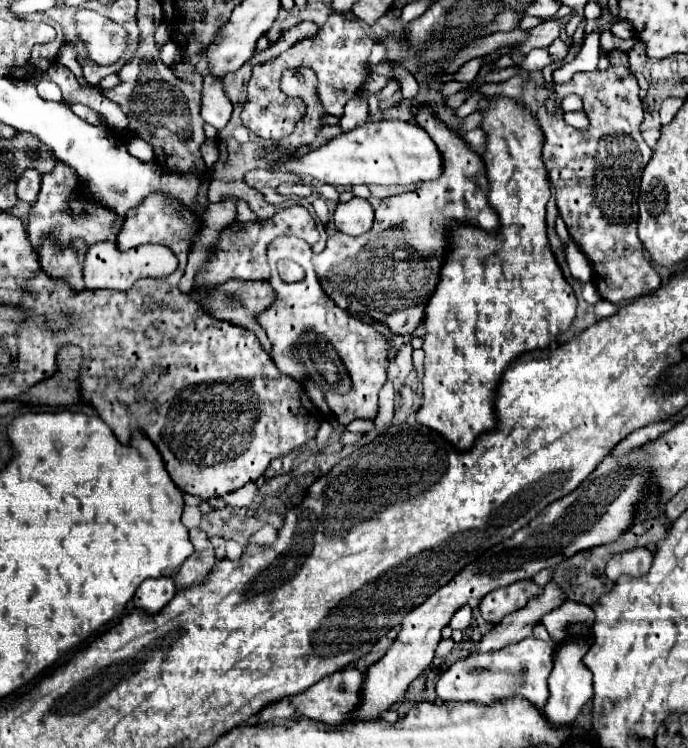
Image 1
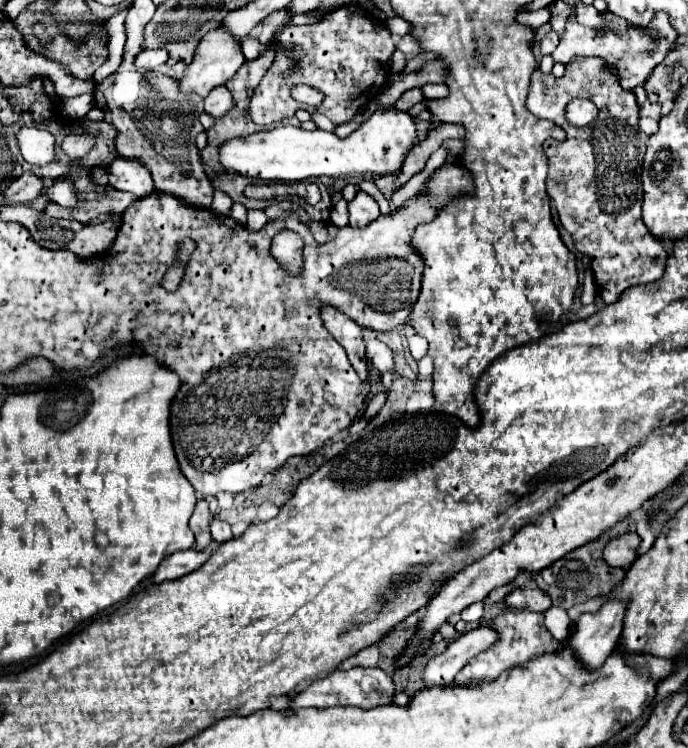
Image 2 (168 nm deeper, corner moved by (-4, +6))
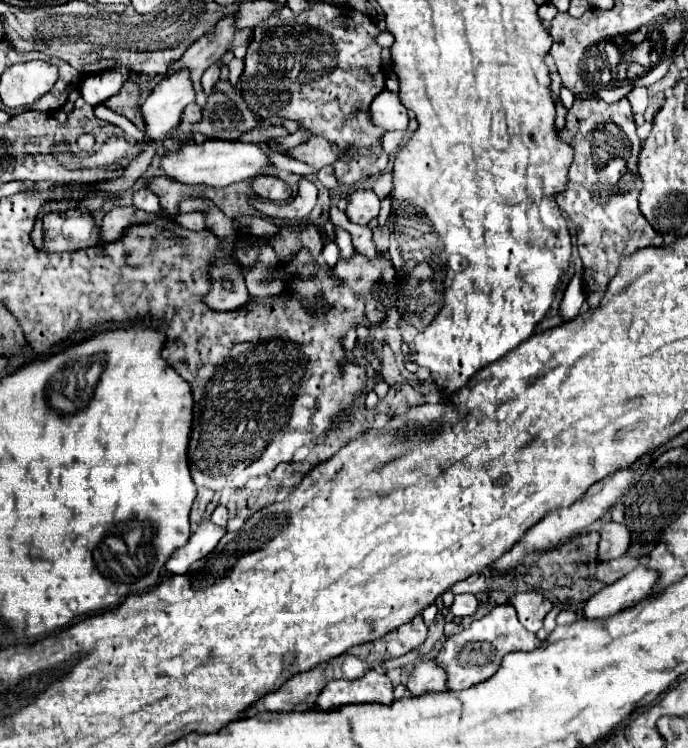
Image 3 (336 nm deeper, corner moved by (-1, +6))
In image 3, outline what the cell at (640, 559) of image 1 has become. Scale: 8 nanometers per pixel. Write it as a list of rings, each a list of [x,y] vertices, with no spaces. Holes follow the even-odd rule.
[[[608,521],[600,529],[598,543],[598,559],[614,559],[622,557],[630,547],[630,533],[624,525]]]

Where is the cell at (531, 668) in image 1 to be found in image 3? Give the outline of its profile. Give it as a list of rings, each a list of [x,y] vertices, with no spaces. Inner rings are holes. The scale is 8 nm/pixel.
[[[510,603],[494,607],[490,613],[486,613],[482,619],[472,621],[472,625],[452,637],[448,637],[436,655],[436,665],[446,669],[446,689],[450,691],[462,691],[468,689],[484,679],[490,679],[502,661],[502,657],[510,651],[532,651],[540,647],[540,641],[534,633],[526,631],[518,617],[516,611]]]

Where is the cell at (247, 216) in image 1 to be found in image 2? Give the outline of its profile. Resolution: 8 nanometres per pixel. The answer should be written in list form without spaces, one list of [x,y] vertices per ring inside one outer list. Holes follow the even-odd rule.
[[[249,209],[247,211],[247,227],[253,229],[251,231],[259,230],[259,227],[263,227],[267,223],[267,215],[259,209]]]

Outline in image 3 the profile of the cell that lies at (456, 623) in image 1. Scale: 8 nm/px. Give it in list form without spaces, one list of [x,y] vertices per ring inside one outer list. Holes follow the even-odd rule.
[[[456,595],[454,605],[450,607],[454,617],[466,617],[472,615],[478,609],[478,601],[474,595]]]

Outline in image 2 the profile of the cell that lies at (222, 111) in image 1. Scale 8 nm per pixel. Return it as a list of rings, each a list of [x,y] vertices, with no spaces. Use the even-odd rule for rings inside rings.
[[[225,85],[215,87],[215,89],[205,97],[205,111],[207,111],[211,117],[215,117],[215,119],[219,119],[219,117],[223,117],[225,113],[229,113],[229,111],[231,111],[231,105],[235,105],[235,101],[233,101],[231,91],[229,91]]]

